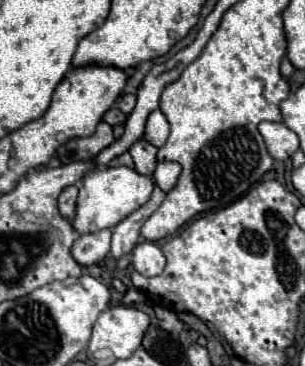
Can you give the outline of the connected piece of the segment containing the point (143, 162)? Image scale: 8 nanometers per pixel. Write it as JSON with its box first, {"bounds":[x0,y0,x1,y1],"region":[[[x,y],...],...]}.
{"bounds":[130,140,156,176],"region":[[[138,140],[136,144],[132,144],[130,154],[134,158],[134,170],[142,176],[152,176],[154,168],[156,168],[156,146],[148,144],[146,140]]]}

